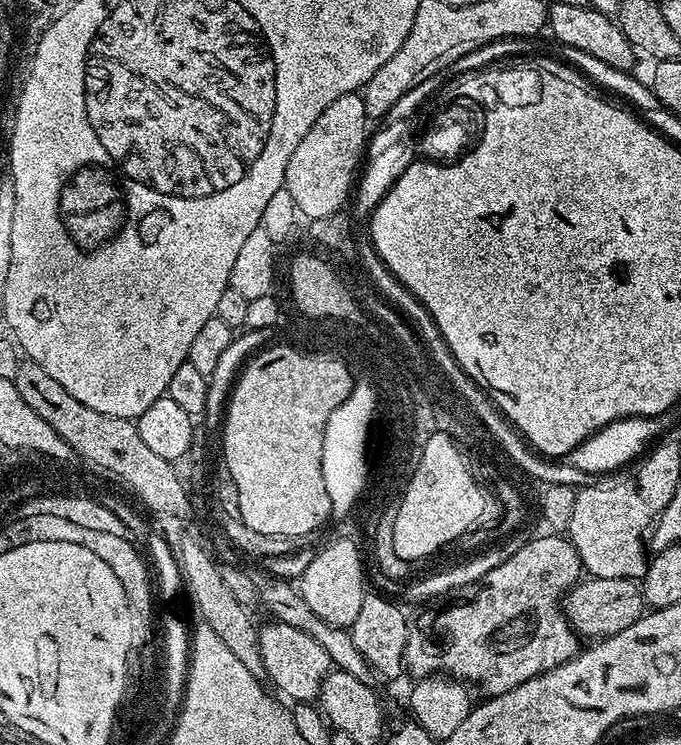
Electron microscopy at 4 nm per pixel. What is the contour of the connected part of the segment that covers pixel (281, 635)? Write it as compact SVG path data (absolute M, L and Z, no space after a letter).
M273 619L271 623L265 628L263 625L258 632L264 676L272 679L273 686L271 685L271 687L281 697L289 696L292 702L315 701L319 697L322 682L333 667L332 660L326 654L326 650L322 650L322 646L318 646L318 642L314 642L314 638L310 638L310 634L289 624L283 624L278 619Z

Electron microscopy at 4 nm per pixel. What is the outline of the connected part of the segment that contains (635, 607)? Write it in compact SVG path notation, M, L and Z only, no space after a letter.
M597 576L581 579L579 584L568 589L562 607L569 626L581 637L592 636L591 638L618 634L626 630L626 626L634 626L634 622L638 622L646 611L644 594L637 581Z

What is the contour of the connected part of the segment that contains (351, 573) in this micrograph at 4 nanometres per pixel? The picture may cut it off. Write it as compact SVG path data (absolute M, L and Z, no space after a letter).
M336 540L328 544L308 565L298 583L300 597L326 622L335 628L351 629L354 618L358 618L358 609L362 607L364 588L364 564L360 561L360 552L352 540Z

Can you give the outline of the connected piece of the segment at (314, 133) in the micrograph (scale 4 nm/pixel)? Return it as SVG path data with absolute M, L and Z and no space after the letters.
M351 92L342 94L342 98L337 98L335 102L330 102L330 106L326 106L326 110L318 114L318 122L314 122L314 126L306 130L302 142L298 142L294 154L290 154L290 162L286 162L283 186L286 190L290 190L297 213L301 217L306 216L309 221L326 218L327 215L341 211L349 203L354 192L354 181L357 179L358 169L366 152L366 141L370 136L368 124L370 118L366 114L363 95Z

